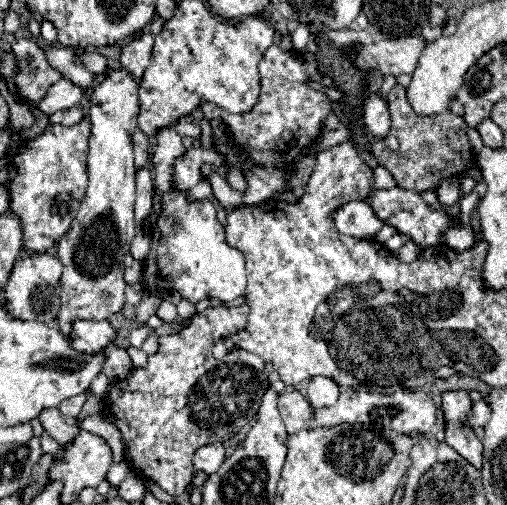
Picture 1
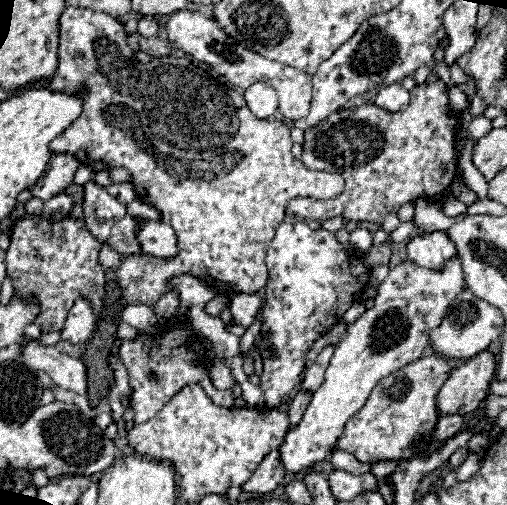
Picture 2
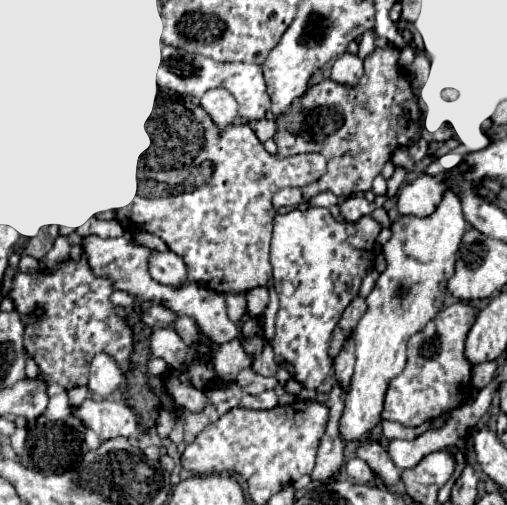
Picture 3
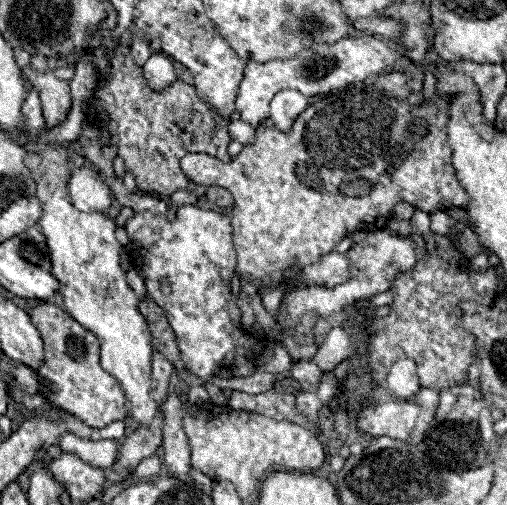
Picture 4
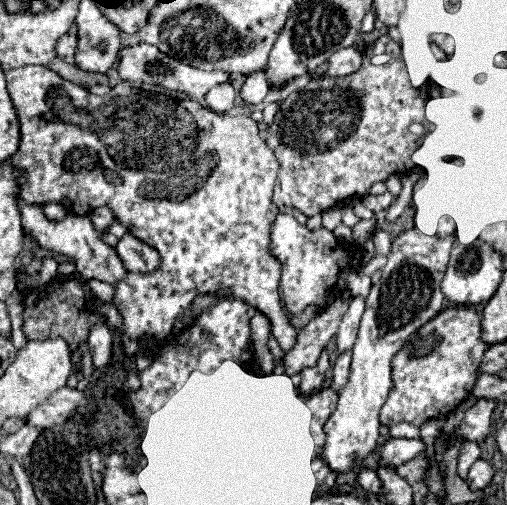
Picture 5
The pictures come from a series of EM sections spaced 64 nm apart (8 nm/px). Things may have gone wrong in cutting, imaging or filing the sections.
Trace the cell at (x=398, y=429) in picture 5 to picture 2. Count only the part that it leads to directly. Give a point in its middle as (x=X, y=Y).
(x=341, y=460)

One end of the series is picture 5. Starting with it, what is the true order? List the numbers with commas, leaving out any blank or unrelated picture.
5, 1, 2, 3, 4

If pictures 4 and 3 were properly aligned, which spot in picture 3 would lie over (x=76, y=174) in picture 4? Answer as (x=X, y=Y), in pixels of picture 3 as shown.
(x=430, y=174)

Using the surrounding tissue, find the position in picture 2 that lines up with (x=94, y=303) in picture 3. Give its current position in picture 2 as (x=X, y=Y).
(x=86, y=259)

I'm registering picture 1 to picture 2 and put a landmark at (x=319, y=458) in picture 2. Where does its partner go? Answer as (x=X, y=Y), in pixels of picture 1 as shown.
(x=97, y=105)

